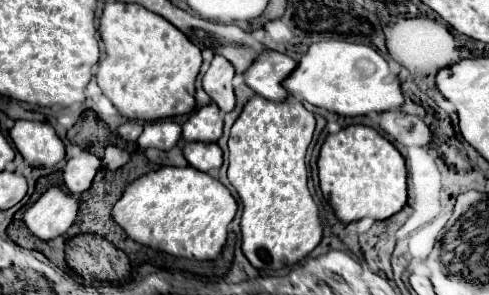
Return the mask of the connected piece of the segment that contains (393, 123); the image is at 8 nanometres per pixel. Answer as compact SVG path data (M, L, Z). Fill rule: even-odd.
M401 110L381 112L379 126L403 146L425 146L431 142L431 130L425 126L425 122Z

